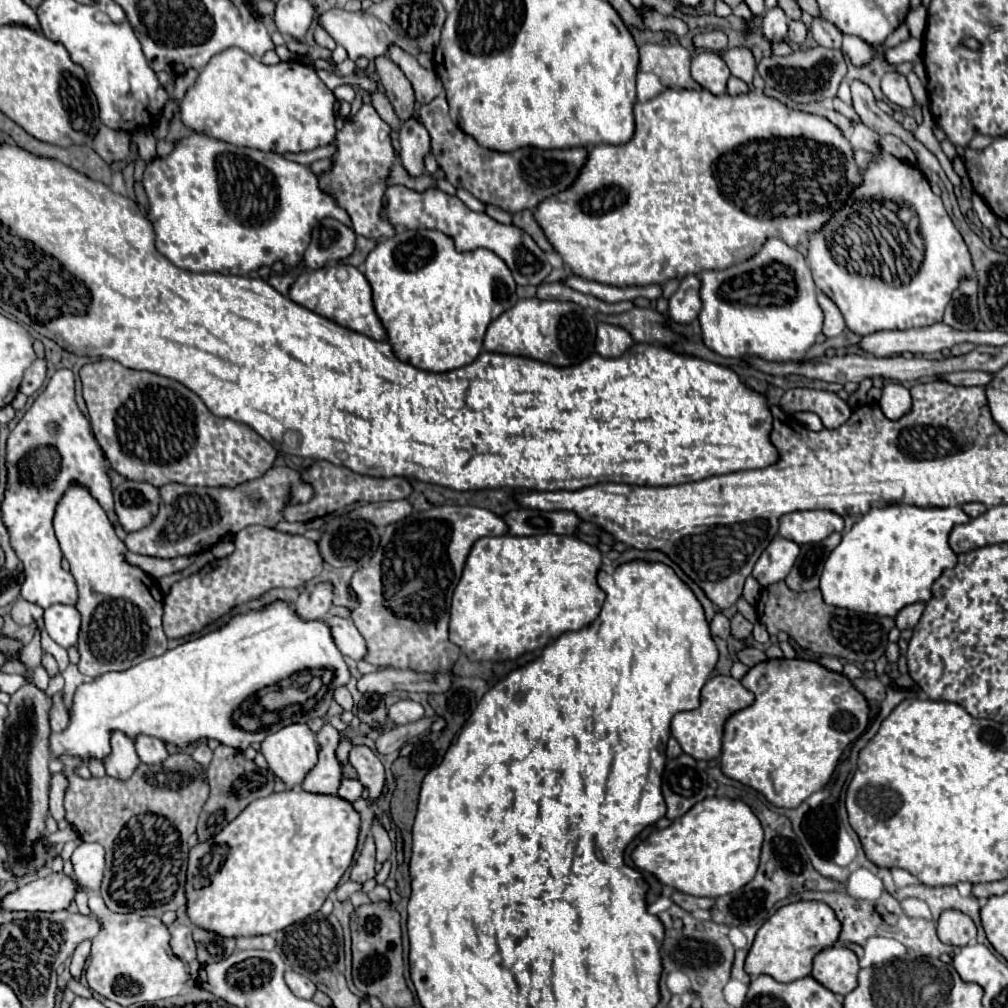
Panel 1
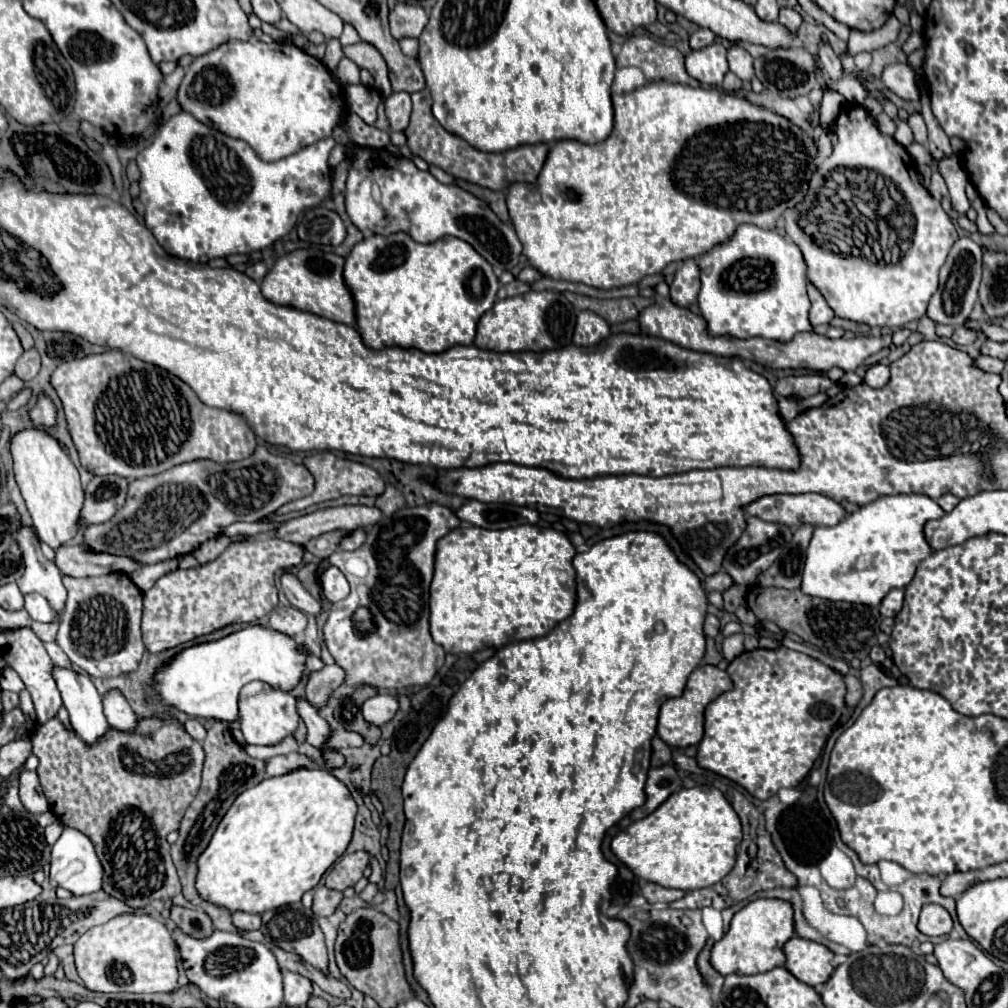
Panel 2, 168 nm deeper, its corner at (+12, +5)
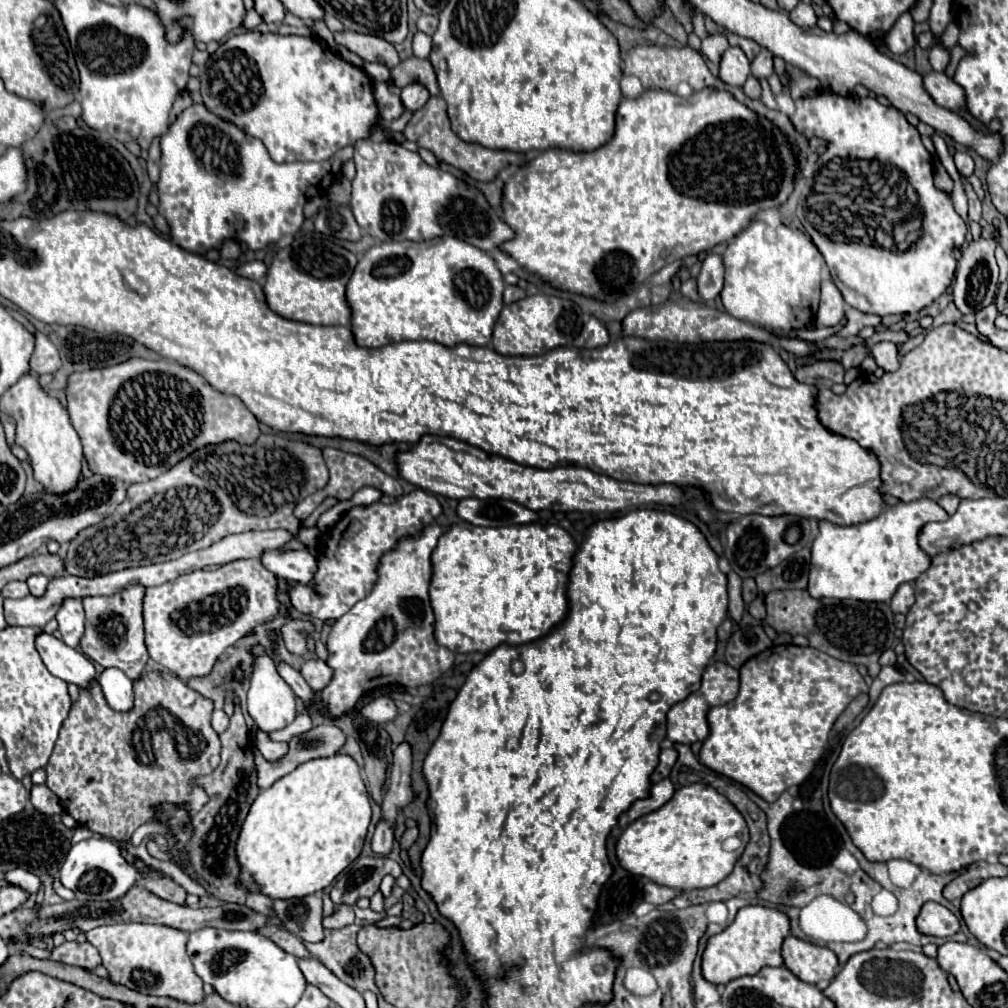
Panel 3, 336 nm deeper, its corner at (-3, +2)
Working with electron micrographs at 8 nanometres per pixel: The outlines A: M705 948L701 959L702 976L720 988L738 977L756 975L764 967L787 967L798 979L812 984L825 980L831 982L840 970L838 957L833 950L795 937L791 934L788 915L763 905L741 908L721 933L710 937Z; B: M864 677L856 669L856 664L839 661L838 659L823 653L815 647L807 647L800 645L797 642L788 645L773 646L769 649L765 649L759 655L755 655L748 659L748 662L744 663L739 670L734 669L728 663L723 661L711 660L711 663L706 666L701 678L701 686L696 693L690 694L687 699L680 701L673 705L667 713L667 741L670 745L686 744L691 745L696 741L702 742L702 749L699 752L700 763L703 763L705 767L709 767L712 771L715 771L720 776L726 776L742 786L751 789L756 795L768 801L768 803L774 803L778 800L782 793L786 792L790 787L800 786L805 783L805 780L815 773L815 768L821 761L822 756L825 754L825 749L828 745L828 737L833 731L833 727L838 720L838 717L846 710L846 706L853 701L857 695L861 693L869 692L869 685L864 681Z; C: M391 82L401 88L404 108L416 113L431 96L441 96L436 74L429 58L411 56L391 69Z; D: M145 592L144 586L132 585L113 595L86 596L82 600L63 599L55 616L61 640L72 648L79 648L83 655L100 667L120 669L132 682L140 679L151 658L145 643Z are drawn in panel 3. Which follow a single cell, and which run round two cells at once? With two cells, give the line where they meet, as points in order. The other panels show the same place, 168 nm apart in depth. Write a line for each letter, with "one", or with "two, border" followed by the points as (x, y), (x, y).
A: two, border (791, 934), (781, 944), (783, 965)
B: two, border (739, 670), (739, 689), (735, 697), (713, 706), (706, 713), (709, 733), (703, 742)
C: two, border (401, 88), (406, 84), (419, 82), (430, 96)
D: two, border (81, 600), (84, 612), (84, 628), (78, 641), (79, 647)

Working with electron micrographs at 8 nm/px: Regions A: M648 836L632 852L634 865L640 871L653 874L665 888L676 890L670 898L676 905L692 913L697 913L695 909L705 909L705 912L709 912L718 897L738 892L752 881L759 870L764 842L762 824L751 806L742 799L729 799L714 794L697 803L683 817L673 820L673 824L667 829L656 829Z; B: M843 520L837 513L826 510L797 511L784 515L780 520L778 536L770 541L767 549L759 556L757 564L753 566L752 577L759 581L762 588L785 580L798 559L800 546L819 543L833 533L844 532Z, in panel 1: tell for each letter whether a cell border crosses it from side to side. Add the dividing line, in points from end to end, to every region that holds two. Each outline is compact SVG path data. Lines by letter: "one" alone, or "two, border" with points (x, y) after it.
A: two, border (676, 891), (696, 896), (716, 899)
B: two, border (778, 536), (780, 535), (792, 540), (799, 546)

